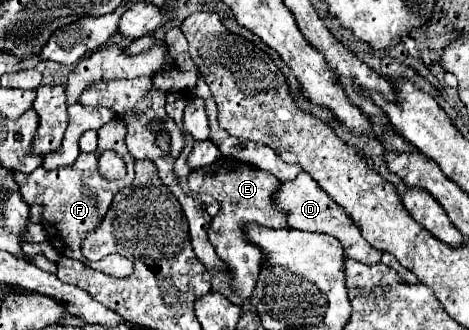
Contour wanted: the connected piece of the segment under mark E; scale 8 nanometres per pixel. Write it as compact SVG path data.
M220 157L208 167L192 169L188 173L188 185L194 193L208 193L218 201L220 213L212 219L208 237L218 257L226 261L234 273L234 281L230 283L230 287L240 297L250 297L254 291L256 279L260 275L264 251L260 251L260 247L248 241L246 225L256 223L270 229L288 229L288 223L286 223L288 215L276 207L276 191L280 189L280 181L268 175L266 171L260 171L258 167L252 167L238 159Z

